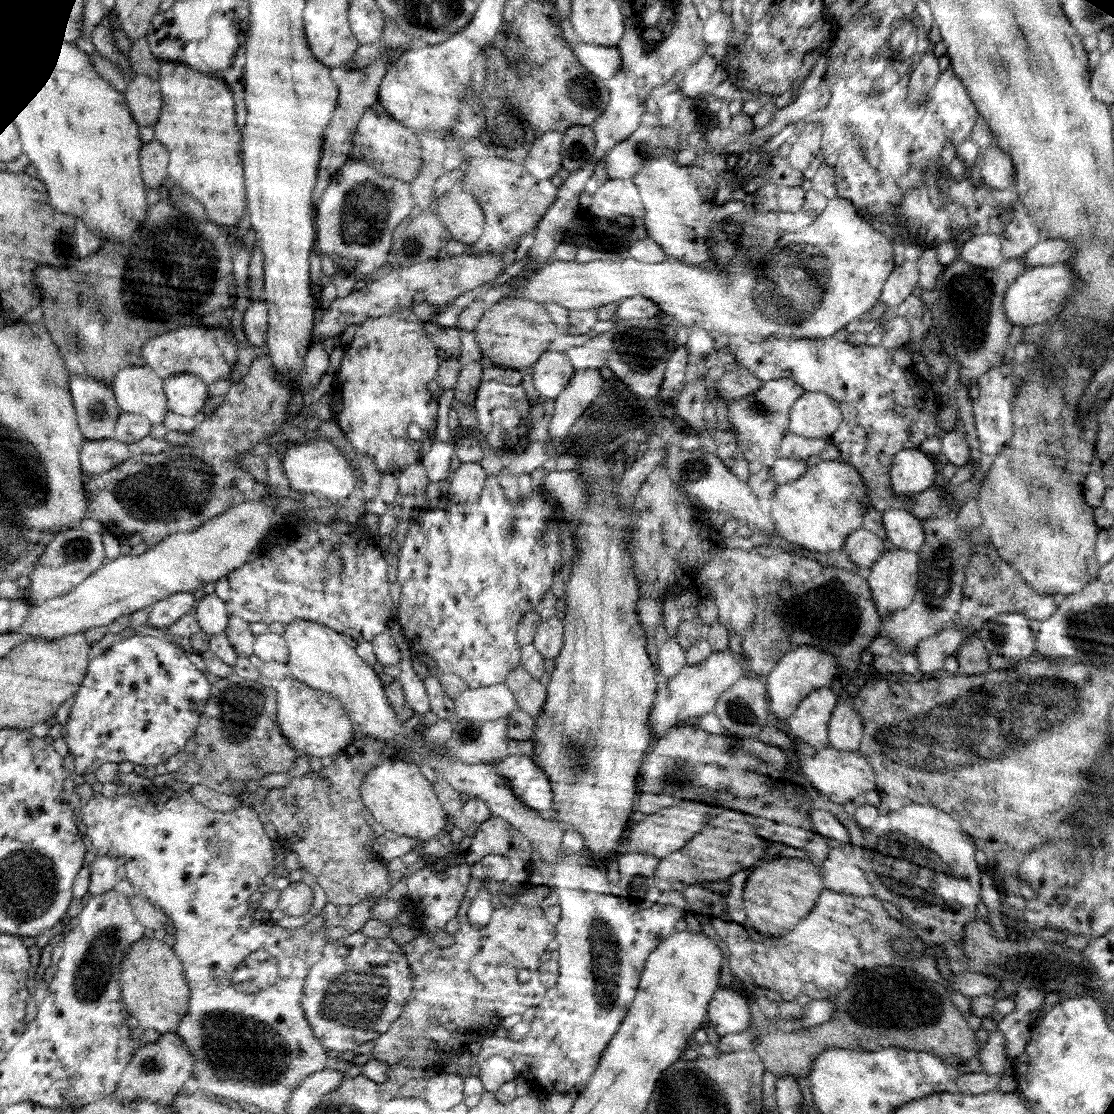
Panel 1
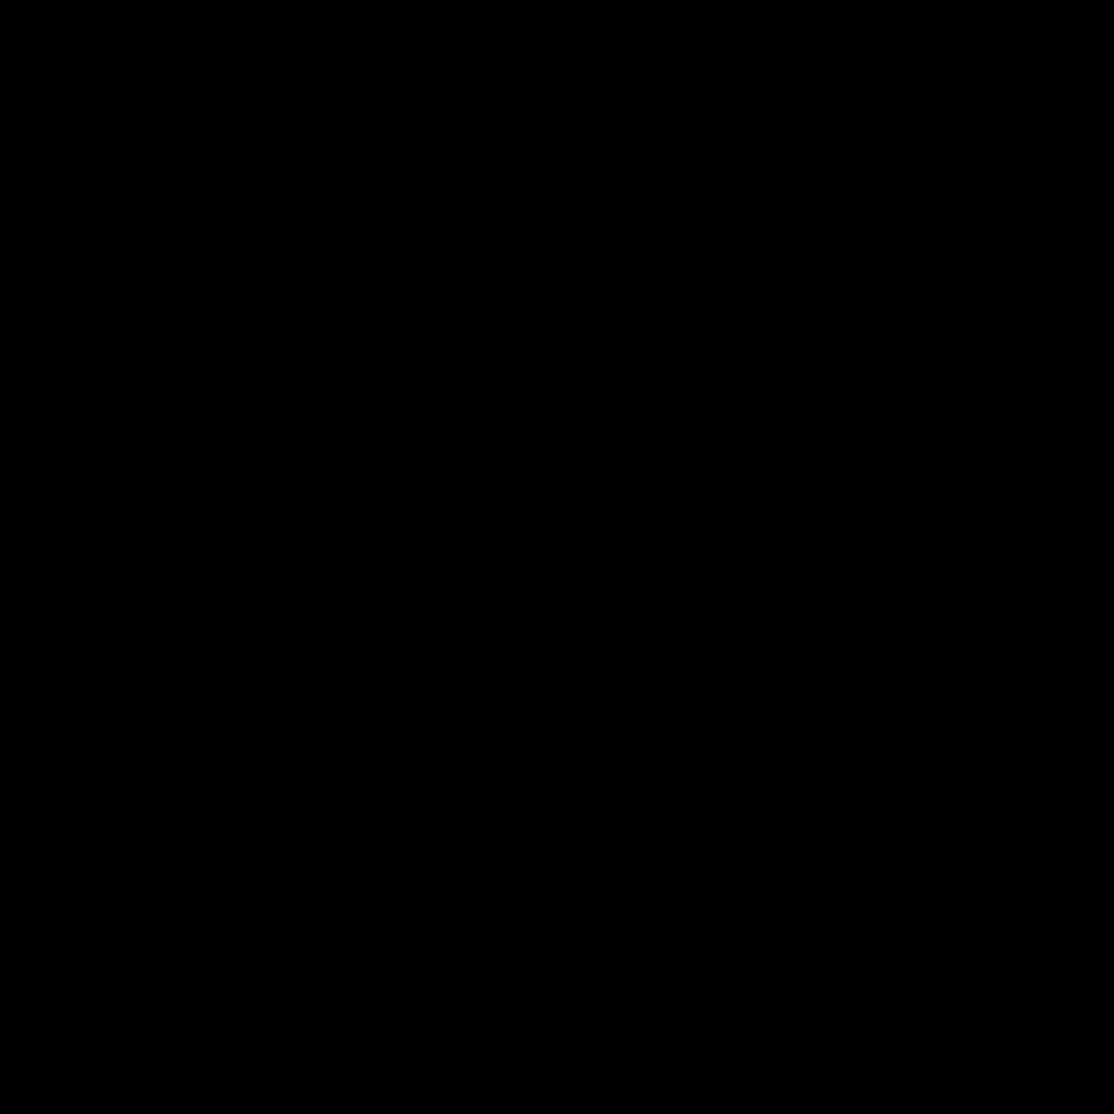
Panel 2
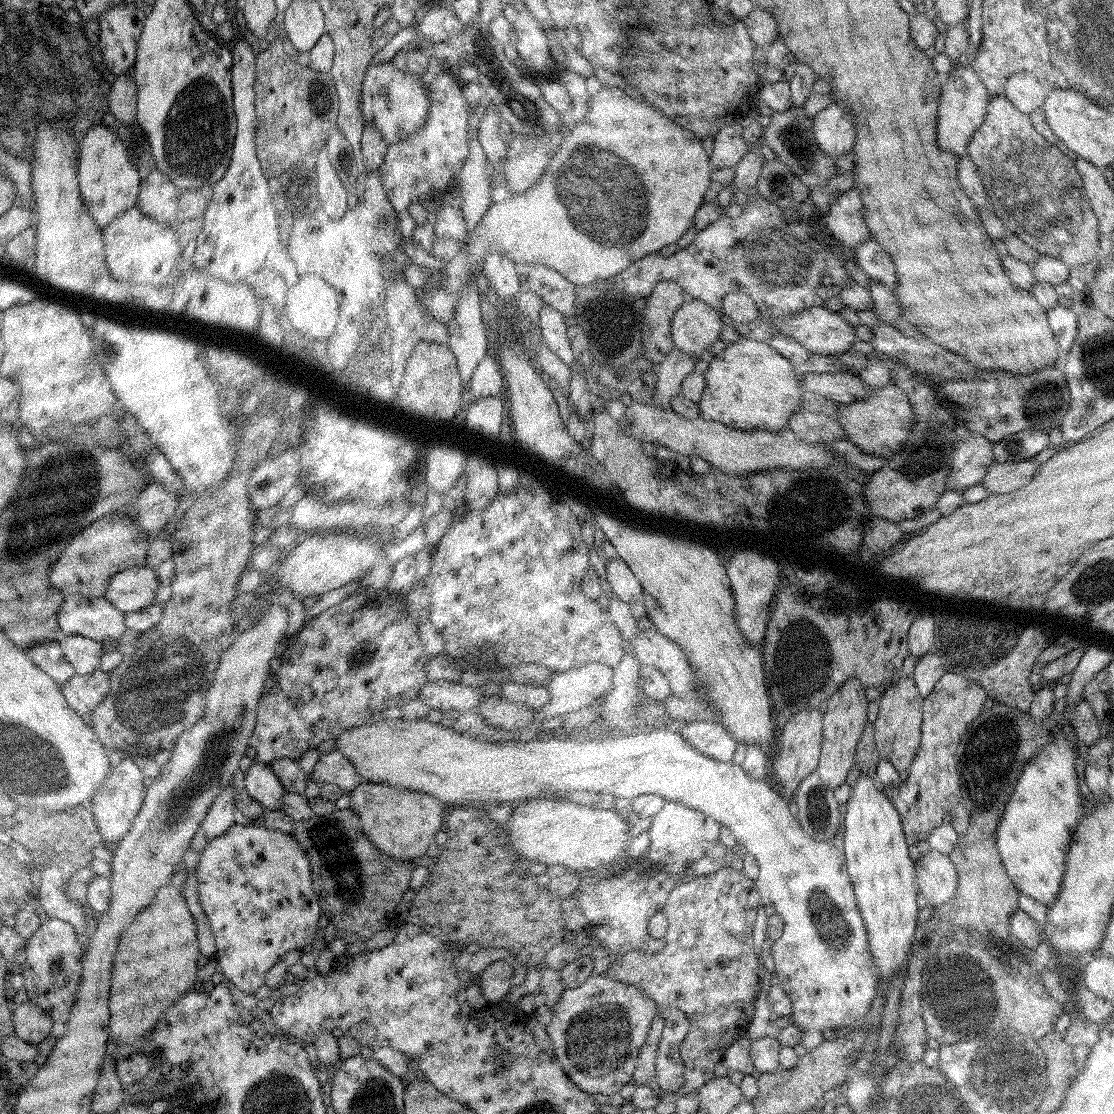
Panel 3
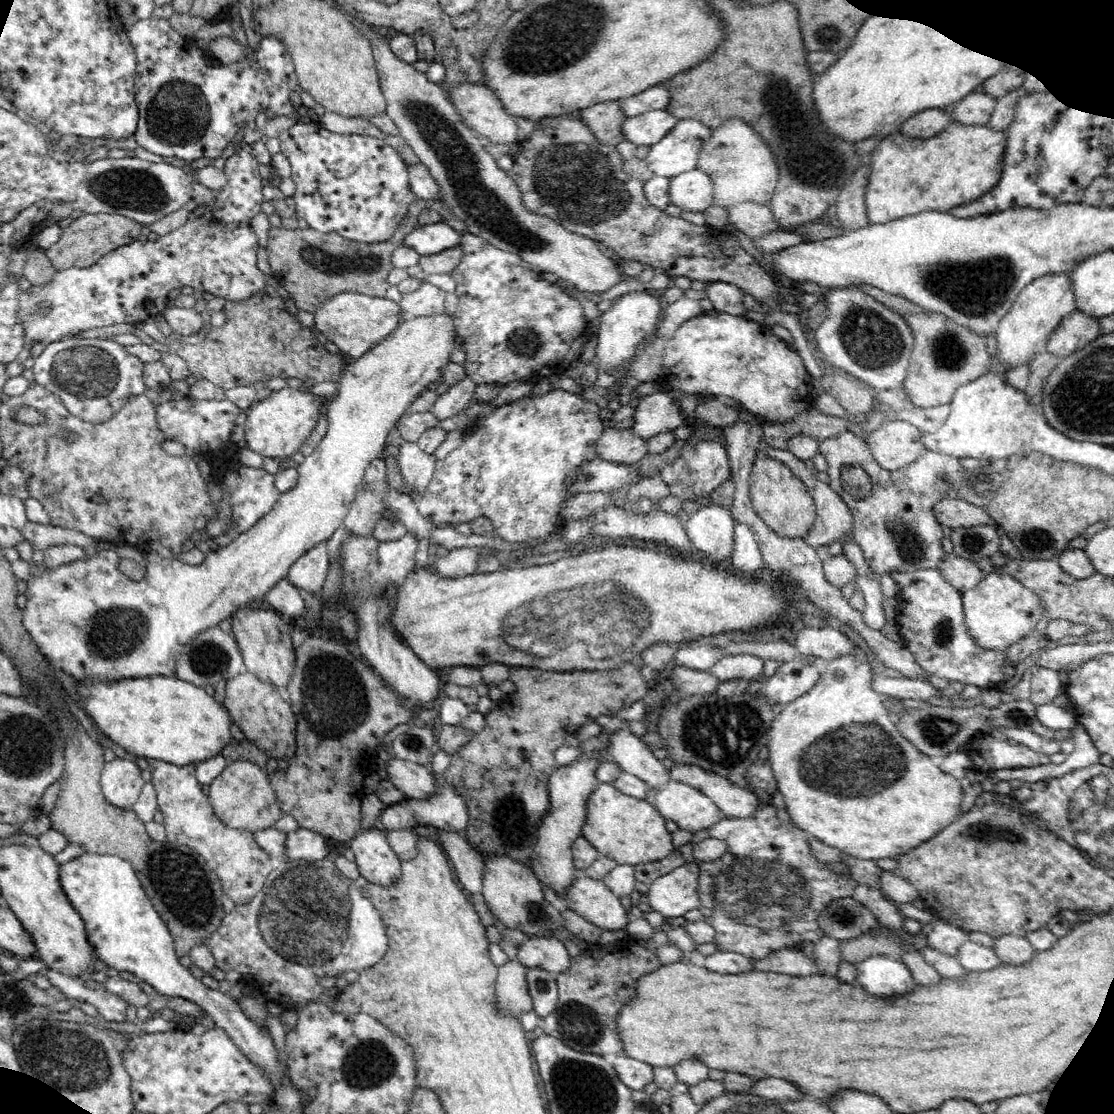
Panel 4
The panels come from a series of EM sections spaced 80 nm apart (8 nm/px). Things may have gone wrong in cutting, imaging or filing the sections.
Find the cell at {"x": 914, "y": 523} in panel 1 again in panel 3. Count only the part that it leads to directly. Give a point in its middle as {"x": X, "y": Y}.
{"x": 839, "y": 388}

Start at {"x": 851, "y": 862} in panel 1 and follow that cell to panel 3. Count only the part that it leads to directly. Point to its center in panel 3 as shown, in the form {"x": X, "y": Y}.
{"x": 927, "y": 673}

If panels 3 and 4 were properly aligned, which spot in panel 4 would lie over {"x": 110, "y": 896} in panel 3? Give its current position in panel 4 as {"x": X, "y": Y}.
{"x": 400, "y": 58}

